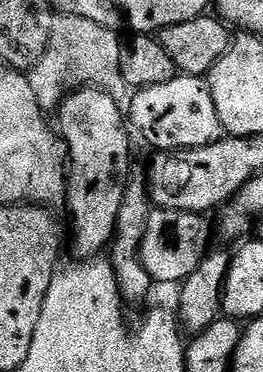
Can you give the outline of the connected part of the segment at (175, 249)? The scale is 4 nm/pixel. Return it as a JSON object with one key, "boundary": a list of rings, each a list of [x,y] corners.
{"boundary":[[[154,207],[147,218],[147,234],[141,247],[141,261],[147,274],[158,285],[180,285],[210,251],[208,215]]]}

